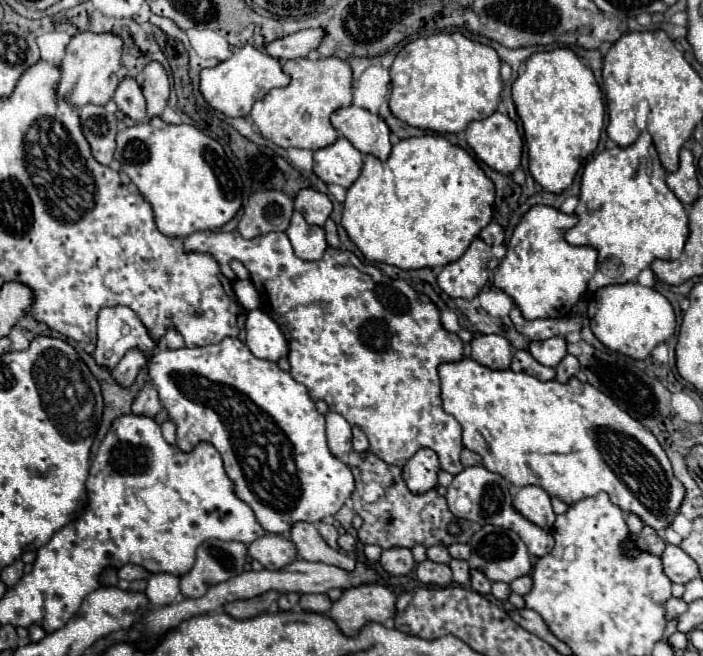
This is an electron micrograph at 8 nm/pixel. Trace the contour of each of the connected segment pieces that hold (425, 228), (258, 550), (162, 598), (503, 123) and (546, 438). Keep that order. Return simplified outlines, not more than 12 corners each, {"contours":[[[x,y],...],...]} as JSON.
{"contours":[[[442,135],[366,155],[342,227],[370,261],[460,259],[494,183]],[[270,533],[248,553],[266,569],[282,569],[296,557],[286,535]],[[172,573],[150,575],[146,595],[154,605],[180,597],[180,579]],[[496,111],[472,121],[466,141],[504,175],[520,165],[518,125]],[[442,363],[464,447],[656,531],[684,499],[642,423],[578,377]]]}

